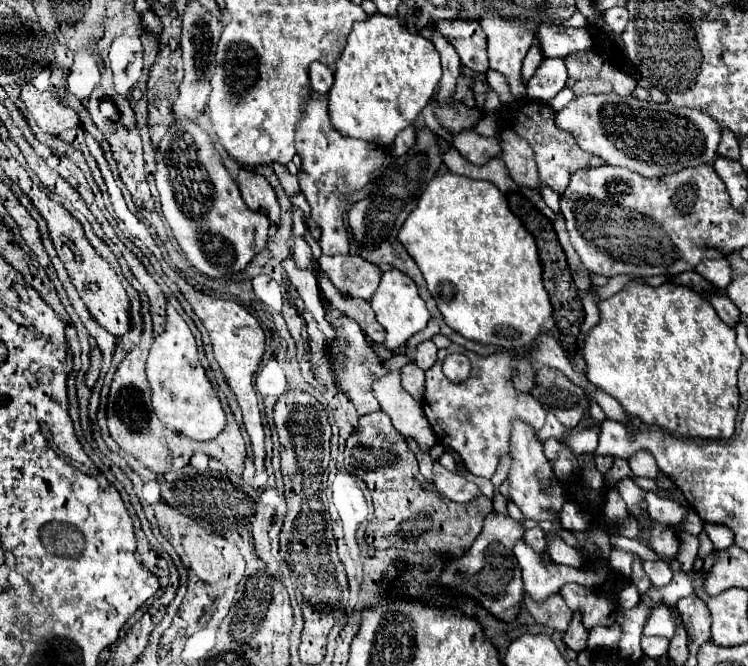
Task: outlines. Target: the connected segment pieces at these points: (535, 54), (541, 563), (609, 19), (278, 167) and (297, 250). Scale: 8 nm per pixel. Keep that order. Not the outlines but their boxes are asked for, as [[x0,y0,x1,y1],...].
[[522,44,544,80],[514,538,604,602],[604,8,628,34],[274,162,300,196],[292,236,312,268]]

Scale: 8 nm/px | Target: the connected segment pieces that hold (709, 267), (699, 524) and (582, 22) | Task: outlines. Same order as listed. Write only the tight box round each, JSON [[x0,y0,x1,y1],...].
[[696,258,732,292],[682,510,704,536],[559,12,589,28]]

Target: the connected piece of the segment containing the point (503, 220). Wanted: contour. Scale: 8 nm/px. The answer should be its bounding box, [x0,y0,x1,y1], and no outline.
[398,172,552,350]

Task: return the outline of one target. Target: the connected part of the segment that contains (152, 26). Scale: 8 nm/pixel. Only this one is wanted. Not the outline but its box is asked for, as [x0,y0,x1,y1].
[142,10,162,34]

